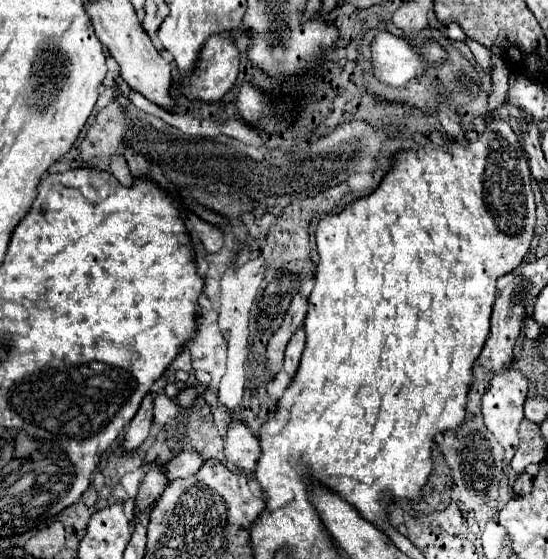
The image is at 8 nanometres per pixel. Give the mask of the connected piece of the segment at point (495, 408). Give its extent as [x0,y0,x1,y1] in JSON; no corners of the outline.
[483,365,529,467]

